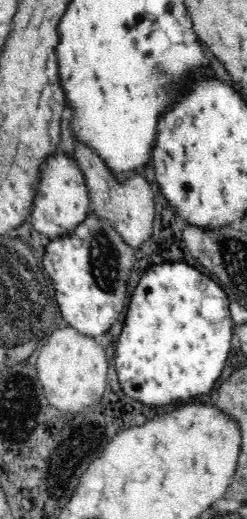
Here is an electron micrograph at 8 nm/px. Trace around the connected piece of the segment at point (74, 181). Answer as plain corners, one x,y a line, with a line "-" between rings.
55,151
41,163
39,181
35,186
37,186
37,192
31,201
29,213
31,214
30,223
39,233
47,235
48,238
59,237
75,229
77,223
87,217
91,202
86,179
76,160
63,151

